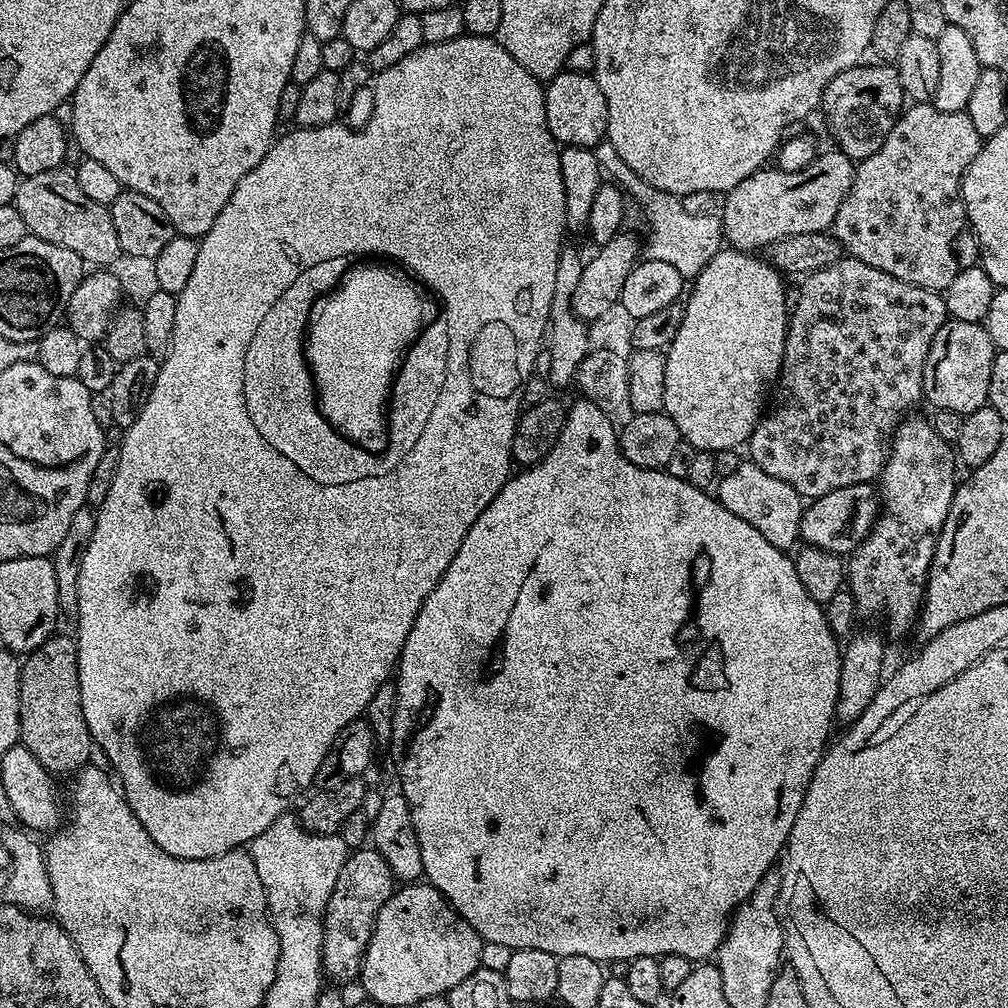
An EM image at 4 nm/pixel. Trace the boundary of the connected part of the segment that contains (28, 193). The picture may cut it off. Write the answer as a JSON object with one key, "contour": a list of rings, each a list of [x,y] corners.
{"contour":[[[63,167],[46,170],[46,174],[34,174],[21,179],[16,191],[15,205],[18,214],[22,214],[22,222],[26,222],[29,233],[46,242],[54,242],[54,246],[62,246],[66,250],[74,250],[83,258],[88,266],[112,266],[116,259],[121,259],[122,253],[118,246],[118,234],[114,231],[114,218],[109,205],[93,202],[84,193],[71,171],[64,172]]]}

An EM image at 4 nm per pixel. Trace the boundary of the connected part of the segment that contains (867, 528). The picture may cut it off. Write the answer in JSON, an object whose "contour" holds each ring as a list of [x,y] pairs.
{"contour":[[[871,483],[855,484],[854,486],[846,486],[838,490],[830,490],[830,494],[822,494],[815,497],[805,507],[802,514],[802,522],[800,523],[800,540],[805,545],[821,548],[827,552],[835,552],[837,554],[851,554],[856,551],[858,545],[868,537],[872,527],[876,524],[877,516],[881,515],[882,501],[878,495],[877,489]]]}

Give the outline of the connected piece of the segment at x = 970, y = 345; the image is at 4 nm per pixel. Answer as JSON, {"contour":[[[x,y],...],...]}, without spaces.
{"contour":[[[951,318],[945,320],[938,334],[934,334],[934,342],[930,342],[930,350],[926,354],[923,399],[929,400],[933,409],[954,410],[963,417],[985,407],[988,404],[988,391],[990,390],[990,370],[994,366],[997,351],[983,323],[962,322]]]}

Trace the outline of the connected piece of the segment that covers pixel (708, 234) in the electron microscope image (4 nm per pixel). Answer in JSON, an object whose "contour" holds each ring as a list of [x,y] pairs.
{"contour":[[[606,138],[601,140],[594,149],[598,158],[598,166],[614,178],[615,183],[624,189],[629,197],[632,196],[644,207],[644,216],[648,219],[648,237],[642,240],[642,256],[645,260],[667,262],[686,278],[695,278],[700,271],[725,247],[726,241],[723,232],[723,222],[719,215],[711,216],[708,212],[691,212],[681,197],[658,190],[650,186],[618,155],[618,150]]]}

